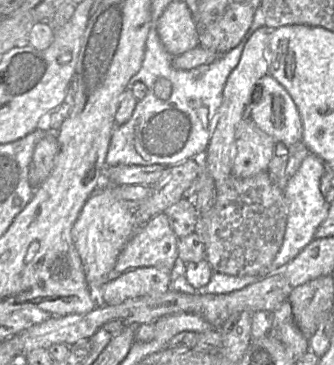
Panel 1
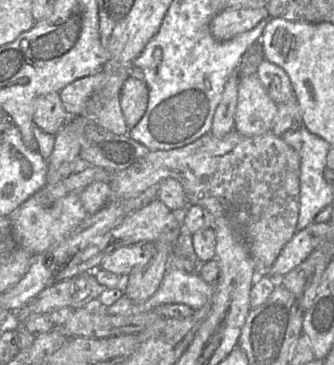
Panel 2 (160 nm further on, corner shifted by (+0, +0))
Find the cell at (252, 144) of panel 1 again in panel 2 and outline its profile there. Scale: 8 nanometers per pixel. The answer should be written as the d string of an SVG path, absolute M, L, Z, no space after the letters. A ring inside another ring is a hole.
M257 73L239 79L235 130L247 137L270 132L277 105L268 95Z

